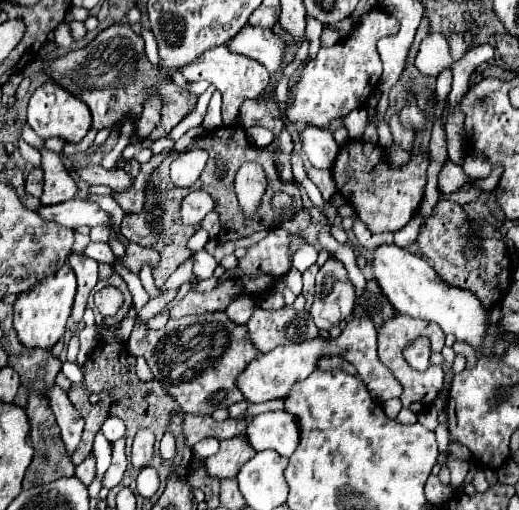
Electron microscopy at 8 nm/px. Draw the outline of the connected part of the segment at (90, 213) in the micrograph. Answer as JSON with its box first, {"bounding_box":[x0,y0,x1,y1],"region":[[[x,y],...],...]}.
{"bounding_box":[39,199,109,227],"region":[[[71,199],[67,203],[51,205],[51,207],[39,207],[39,213],[47,221],[55,221],[65,227],[79,227],[79,225],[109,225],[109,215],[93,201],[87,199]]]}

